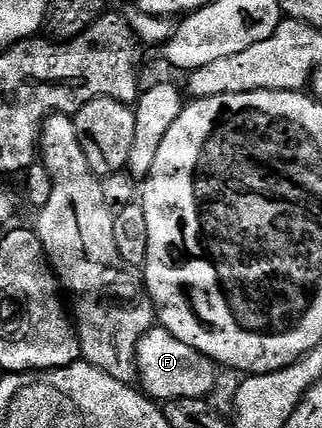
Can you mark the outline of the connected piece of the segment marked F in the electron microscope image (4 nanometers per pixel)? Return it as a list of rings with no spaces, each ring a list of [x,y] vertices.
[[[162,327],[148,329],[136,348],[136,372],[143,392],[149,398],[163,403],[183,397],[207,398],[216,385],[217,366],[194,347],[182,343]]]

